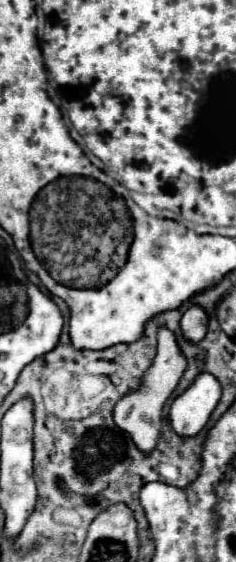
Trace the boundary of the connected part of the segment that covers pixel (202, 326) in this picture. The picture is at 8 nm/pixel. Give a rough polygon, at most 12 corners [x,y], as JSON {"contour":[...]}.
{"contour":[[194,305],[182,315],[186,341],[200,343],[208,331],[208,315]]}

